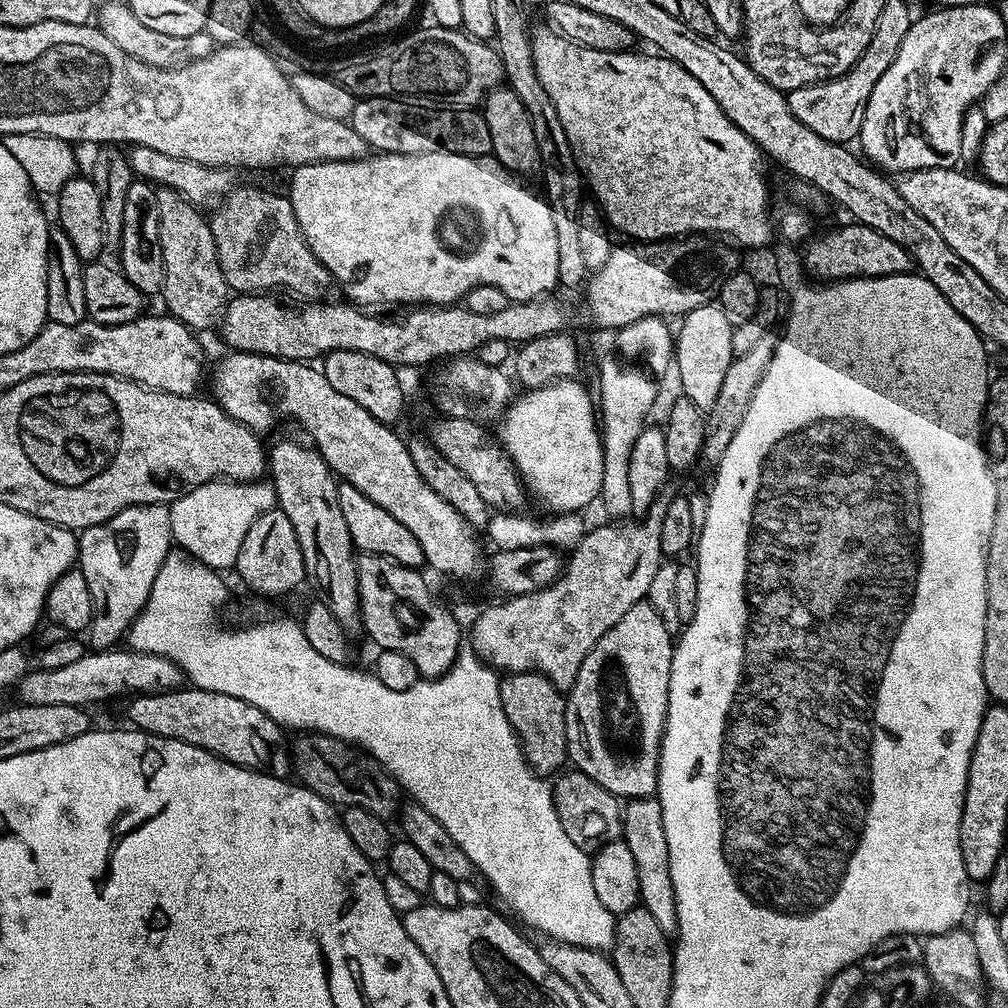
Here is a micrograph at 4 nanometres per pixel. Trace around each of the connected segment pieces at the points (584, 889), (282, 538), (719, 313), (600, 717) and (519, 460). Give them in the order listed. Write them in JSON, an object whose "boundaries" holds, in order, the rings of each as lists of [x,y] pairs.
{"boundaries":[[[[172,550],[168,557],[162,562],[161,570],[154,580],[153,588],[150,590],[150,598],[146,606],[138,614],[138,618],[132,627],[129,628],[126,637],[126,644],[133,652],[145,652],[155,654],[162,658],[170,658],[184,671],[189,685],[210,690],[218,694],[230,694],[234,698],[242,698],[242,702],[250,702],[250,706],[258,706],[271,720],[283,726],[285,729],[300,728],[296,730],[307,730],[310,732],[321,732],[327,736],[333,736],[339,740],[347,740],[349,744],[355,744],[358,748],[363,748],[369,756],[373,756],[378,763],[383,764],[385,770],[395,778],[405,793],[408,792],[413,801],[430,810],[442,826],[446,826],[446,831],[450,833],[450,838],[466,850],[466,858],[476,867],[477,873],[488,879],[488,884],[529,924],[532,928],[544,932],[545,937],[553,940],[561,940],[567,944],[582,946],[583,948],[599,948],[601,950],[611,949],[616,937],[616,917],[602,902],[598,902],[598,894],[594,894],[594,882],[590,878],[592,861],[589,853],[584,849],[574,846],[570,842],[566,830],[562,830],[562,822],[558,822],[558,814],[554,810],[554,798],[552,797],[552,784],[545,782],[537,776],[531,768],[524,762],[524,755],[520,749],[520,739],[516,737],[516,732],[510,726],[506,714],[502,710],[502,698],[500,697],[500,681],[497,669],[489,668],[475,652],[462,650],[456,655],[454,666],[444,676],[421,679],[420,683],[410,686],[410,690],[390,690],[382,686],[382,682],[376,680],[371,671],[359,672],[348,664],[330,662],[330,658],[322,658],[322,654],[314,651],[314,646],[306,642],[306,634],[299,623],[292,620],[268,620],[263,622],[252,622],[244,627],[229,626],[230,628],[219,628],[216,625],[216,607],[228,596],[228,588],[224,585],[225,578],[219,571],[208,568],[206,565],[194,562],[192,556],[183,550]]],[[[279,510],[262,514],[250,526],[246,533],[242,548],[238,551],[235,571],[261,597],[284,596],[292,592],[301,583],[305,583],[304,559],[302,546],[298,544],[298,534],[294,534],[294,526],[290,526],[290,518]]],[[[716,302],[685,312],[679,324],[680,332],[678,328],[674,336],[674,374],[680,379],[679,391],[700,409],[707,410],[714,406],[726,370],[730,370],[733,326]]],[[[647,602],[630,606],[630,610],[626,610],[626,614],[622,614],[622,618],[618,618],[614,627],[606,634],[602,634],[602,638],[598,638],[598,642],[592,647],[590,654],[586,654],[586,658],[578,670],[578,678],[566,692],[566,703],[564,705],[566,710],[566,738],[568,739],[568,755],[571,763],[576,763],[573,765],[579,771],[585,772],[590,778],[594,778],[594,782],[598,782],[598,786],[606,786],[606,790],[610,790],[610,794],[623,798],[625,801],[642,800],[656,796],[656,783],[660,773],[660,743],[664,737],[664,723],[668,713],[668,687],[670,686],[673,647],[674,636],[667,632],[662,618],[658,616],[658,611],[655,610],[654,606]]],[[[575,379],[566,380],[563,382],[553,382],[544,385],[543,388],[534,388],[517,395],[511,404],[507,407],[506,415],[499,421],[500,432],[498,431],[498,439],[503,444],[504,449],[508,451],[508,456],[516,464],[516,470],[520,473],[520,479],[524,482],[524,487],[529,493],[532,492],[549,508],[549,513],[579,513],[584,510],[591,500],[595,501],[600,494],[602,486],[602,458],[604,457],[604,445],[602,443],[602,432],[598,427],[598,408],[594,403],[594,396],[587,392],[582,385],[576,384]]]]}

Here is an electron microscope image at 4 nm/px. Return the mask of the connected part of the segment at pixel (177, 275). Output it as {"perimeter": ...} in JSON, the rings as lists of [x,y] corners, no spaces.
{"perimeter":[[[163,186],[156,188],[158,198],[158,242],[162,242],[162,266],[166,270],[162,299],[167,315],[175,320],[181,320],[184,325],[193,330],[208,328],[221,319],[224,306],[230,299],[230,289],[222,274],[222,266],[218,262],[218,250],[214,246],[214,234],[209,217],[196,205],[190,203],[182,194],[172,188]]]}

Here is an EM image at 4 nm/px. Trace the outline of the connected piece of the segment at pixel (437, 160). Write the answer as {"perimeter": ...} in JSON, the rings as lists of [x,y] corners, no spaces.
{"perimeter":[[[382,152],[379,154],[369,154],[362,160],[343,160],[342,162],[322,162],[321,164],[301,164],[299,168],[291,173],[292,185],[286,189],[288,201],[292,204],[294,218],[298,218],[298,226],[310,246],[310,250],[318,258],[328,271],[329,277],[333,281],[340,283],[340,288],[345,292],[347,299],[356,306],[369,306],[368,304],[408,304],[407,306],[452,306],[463,301],[470,290],[478,286],[494,286],[506,294],[509,301],[519,302],[522,300],[534,300],[544,298],[553,287],[557,287],[560,275],[558,274],[558,233],[554,231],[554,218],[550,214],[550,206],[543,195],[531,192],[524,184],[519,184],[517,177],[503,168],[492,156],[463,156],[462,154],[450,154],[449,152],[431,152],[430,154],[394,154],[393,152]]]}

